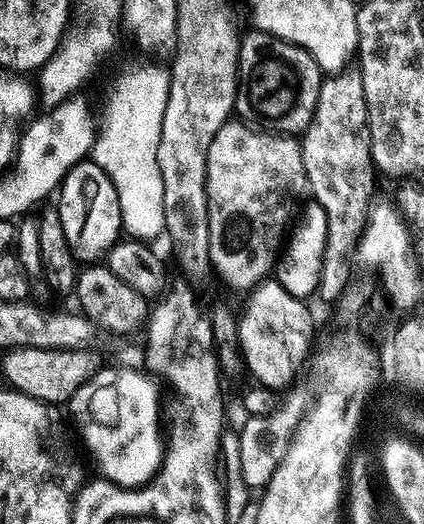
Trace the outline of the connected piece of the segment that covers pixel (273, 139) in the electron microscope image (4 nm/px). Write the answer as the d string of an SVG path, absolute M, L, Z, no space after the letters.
M229 120L225 126L218 128L218 136L214 136L214 144L210 144L208 163L206 164L206 184L204 185L204 190L208 194L210 260L212 261L212 268L215 277L219 279L219 281L221 278L226 285L233 286L236 290L244 290L243 292L248 292L259 286L261 282L265 281L265 279L271 275L268 274L271 270L273 273L274 267L278 262L278 255L282 250L282 239L285 237L286 231L289 229L290 223L293 221L294 211L297 209L296 197L298 197L302 192L303 194L305 193L308 182L306 172L303 170L301 143L297 141L295 137L285 136L279 132L265 132L263 129L261 129L262 131L251 130L250 127L243 126L242 123L236 121L240 120Z

